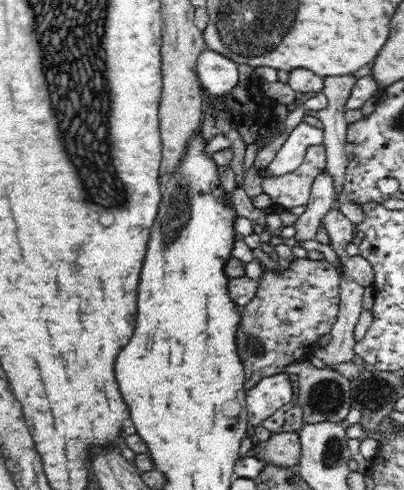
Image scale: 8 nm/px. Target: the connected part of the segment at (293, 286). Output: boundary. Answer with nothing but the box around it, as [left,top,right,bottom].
[235,249,340,390]

